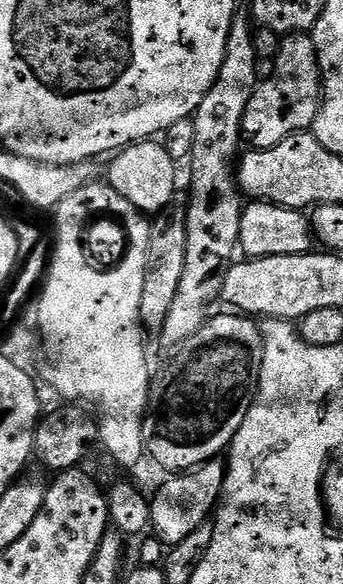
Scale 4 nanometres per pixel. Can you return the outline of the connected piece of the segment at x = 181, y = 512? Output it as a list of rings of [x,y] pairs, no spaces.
[[[213,460],[195,466],[192,470],[173,473],[151,495],[152,525],[151,533],[171,548],[182,543],[182,540],[194,532],[199,525],[209,521],[220,501],[220,494],[224,491],[224,472],[226,466],[223,461]]]

